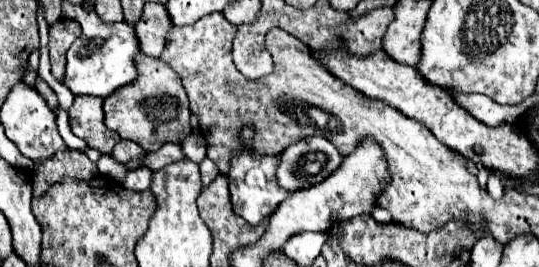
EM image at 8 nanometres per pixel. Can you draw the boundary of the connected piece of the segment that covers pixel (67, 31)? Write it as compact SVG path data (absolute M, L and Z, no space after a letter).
M61 17L51 29L49 29L49 57L51 57L51 75L61 81L65 71L65 53L71 47L71 43L81 35L81 27L73 19Z

